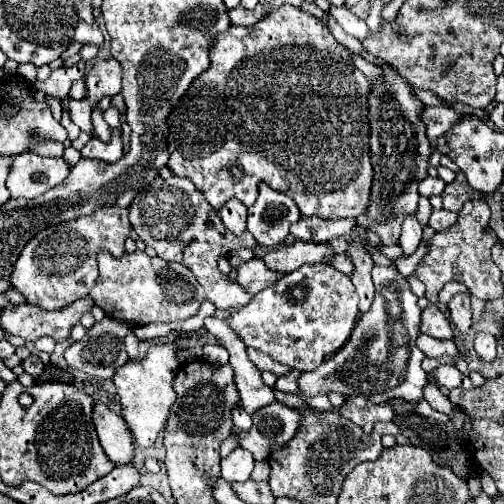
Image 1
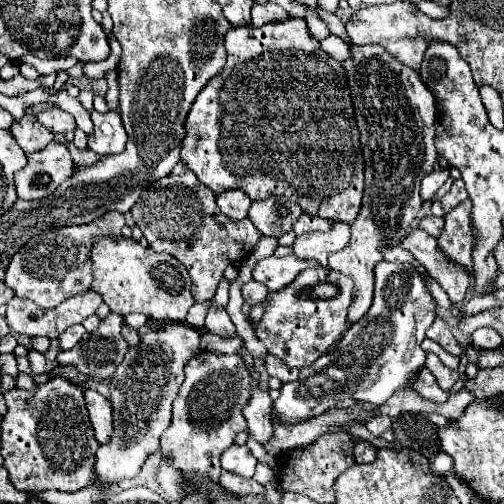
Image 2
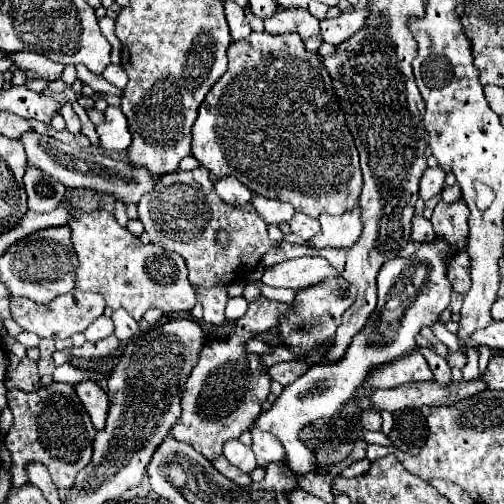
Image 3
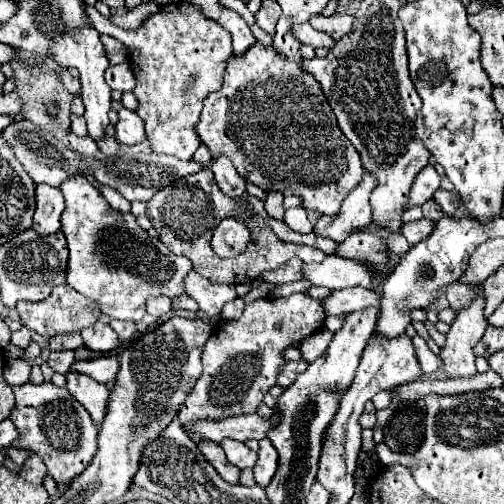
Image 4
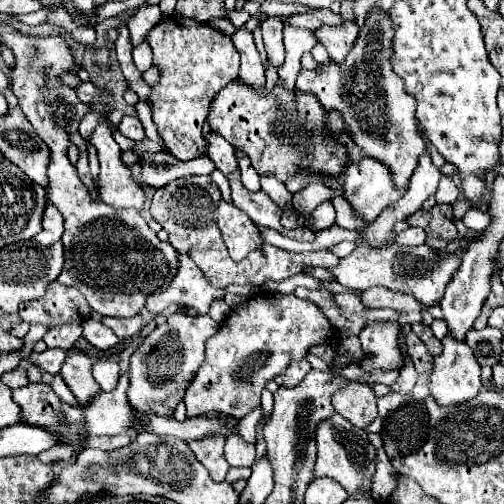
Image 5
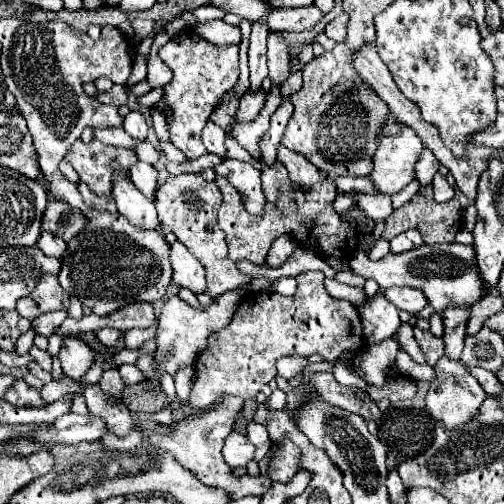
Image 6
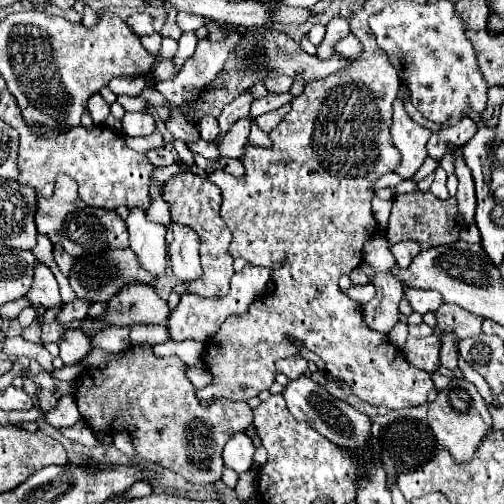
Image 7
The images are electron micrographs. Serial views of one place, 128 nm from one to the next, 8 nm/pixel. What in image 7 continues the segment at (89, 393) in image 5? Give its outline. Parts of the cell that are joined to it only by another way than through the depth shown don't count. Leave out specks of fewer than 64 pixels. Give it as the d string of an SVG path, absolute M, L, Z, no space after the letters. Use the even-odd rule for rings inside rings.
M68 330L60 342L60 358L64 364L78 364L90 352L90 340L82 330Z

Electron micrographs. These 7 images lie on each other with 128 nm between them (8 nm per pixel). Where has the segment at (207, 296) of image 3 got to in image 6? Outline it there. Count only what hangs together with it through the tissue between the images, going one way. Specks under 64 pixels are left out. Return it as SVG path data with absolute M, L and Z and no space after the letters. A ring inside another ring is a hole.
M174 242L170 248L170 263L174 274L172 282L178 288L188 288L194 294L206 292L206 280L204 280L204 268L196 260L196 256L190 254L190 250L184 244Z

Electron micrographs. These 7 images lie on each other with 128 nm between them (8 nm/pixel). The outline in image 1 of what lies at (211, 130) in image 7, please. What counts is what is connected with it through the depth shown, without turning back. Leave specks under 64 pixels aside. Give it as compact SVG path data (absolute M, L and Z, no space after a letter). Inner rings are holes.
M230 200L222 206L220 218L232 234L242 234L246 230L246 206L240 200Z

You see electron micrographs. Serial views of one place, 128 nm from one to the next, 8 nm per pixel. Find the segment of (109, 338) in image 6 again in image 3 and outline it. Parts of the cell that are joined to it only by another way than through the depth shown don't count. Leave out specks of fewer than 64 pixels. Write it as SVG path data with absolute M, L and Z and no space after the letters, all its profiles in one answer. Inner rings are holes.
M98 316L86 330L86 338L96 342L96 340L102 340L106 336L110 336L114 332L114 324L112 324L112 318L106 318L106 316Z

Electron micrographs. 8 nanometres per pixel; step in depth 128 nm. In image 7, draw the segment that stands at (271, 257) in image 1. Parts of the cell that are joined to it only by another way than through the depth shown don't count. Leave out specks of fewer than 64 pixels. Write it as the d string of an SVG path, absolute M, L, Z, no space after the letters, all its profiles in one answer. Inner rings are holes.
M402 86L398 92L398 98L394 102L394 116L392 116L392 126L390 126L390 134L392 134L392 142L394 146L400 150L402 154L402 162L400 168L396 168L396 174L404 180L410 180L416 170L422 166L422 162L426 160L426 142L432 136L430 130L420 128L404 110L404 102L402 96L408 96L408 88Z

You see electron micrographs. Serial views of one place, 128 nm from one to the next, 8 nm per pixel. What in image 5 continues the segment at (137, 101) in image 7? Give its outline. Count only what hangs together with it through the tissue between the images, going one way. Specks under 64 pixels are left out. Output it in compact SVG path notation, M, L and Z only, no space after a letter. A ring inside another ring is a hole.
M82 82L76 86L76 92L84 104L92 104L96 100L96 86L92 82Z

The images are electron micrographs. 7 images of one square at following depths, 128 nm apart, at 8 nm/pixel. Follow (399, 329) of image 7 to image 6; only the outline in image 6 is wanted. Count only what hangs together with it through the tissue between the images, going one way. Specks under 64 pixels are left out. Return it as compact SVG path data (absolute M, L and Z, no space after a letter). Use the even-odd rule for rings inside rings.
M404 324L400 330L398 330L398 336L400 336L400 344L402 348L410 354L410 358L418 364L426 364L426 356L422 354L418 342L414 340L414 334L412 334L412 326L410 324Z

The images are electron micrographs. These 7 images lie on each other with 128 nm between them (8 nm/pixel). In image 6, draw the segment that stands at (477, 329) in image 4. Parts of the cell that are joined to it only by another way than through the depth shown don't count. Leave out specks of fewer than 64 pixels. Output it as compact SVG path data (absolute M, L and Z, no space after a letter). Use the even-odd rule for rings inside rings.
M442 356L434 366L434 372L436 372L436 378L430 382L430 390L426 394L428 412L436 420L440 420L444 428L460 430L466 426L466 422L470 422L478 414L478 408L484 402L486 392L460 360L448 360L448 356Z

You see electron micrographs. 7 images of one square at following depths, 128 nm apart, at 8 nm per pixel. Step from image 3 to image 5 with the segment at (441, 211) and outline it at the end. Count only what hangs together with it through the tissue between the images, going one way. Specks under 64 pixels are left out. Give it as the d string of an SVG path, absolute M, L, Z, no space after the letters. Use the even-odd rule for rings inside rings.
M442 176L440 178L440 186L436 190L436 202L438 204L454 204L456 198L458 198L458 194L460 192L458 192L456 184L448 176Z

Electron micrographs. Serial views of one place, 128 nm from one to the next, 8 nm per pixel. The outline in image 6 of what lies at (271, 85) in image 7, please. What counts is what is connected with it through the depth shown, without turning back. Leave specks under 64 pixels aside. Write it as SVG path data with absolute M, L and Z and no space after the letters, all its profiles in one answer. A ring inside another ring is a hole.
M268 32L268 42L266 42L266 50L268 50L268 76L272 82L284 84L286 78L290 76L290 58L288 58L288 44L286 40L278 34L278 32Z

